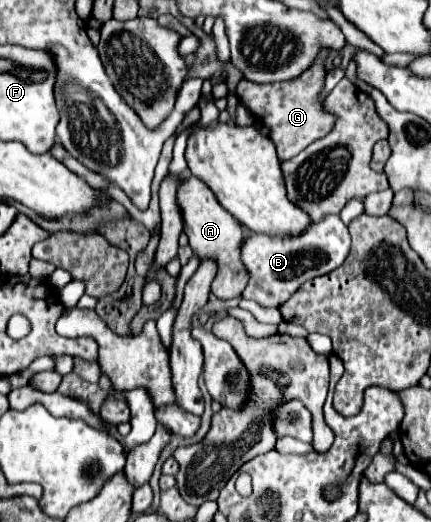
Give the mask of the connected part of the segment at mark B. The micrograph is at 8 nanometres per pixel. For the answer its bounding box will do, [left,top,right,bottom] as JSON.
[242,215,348,307]

